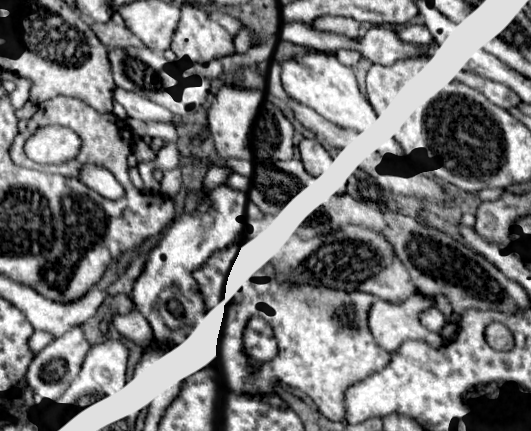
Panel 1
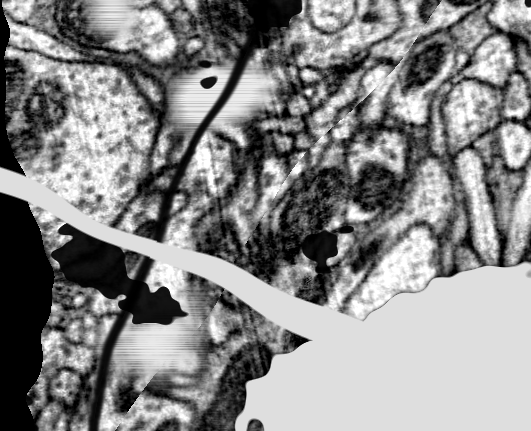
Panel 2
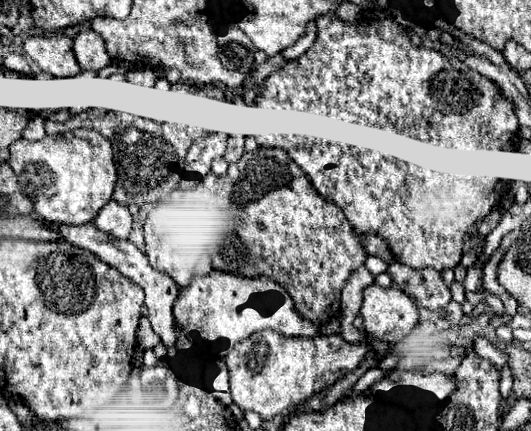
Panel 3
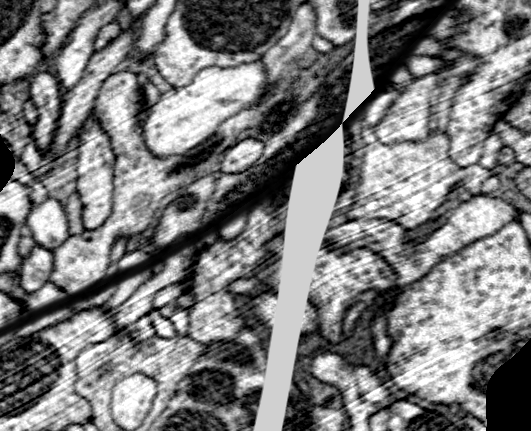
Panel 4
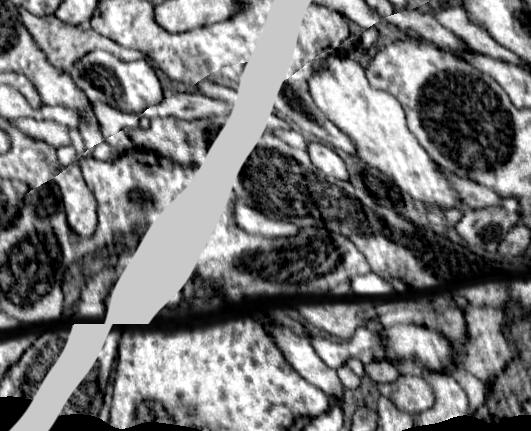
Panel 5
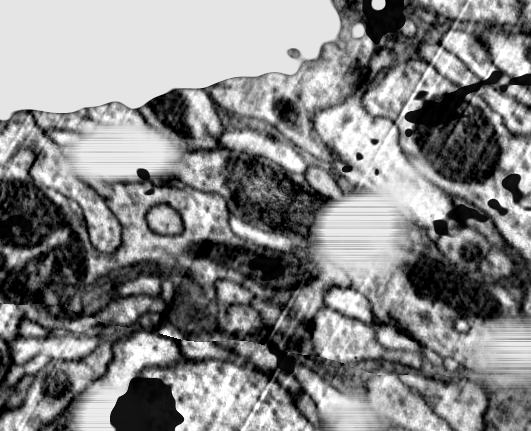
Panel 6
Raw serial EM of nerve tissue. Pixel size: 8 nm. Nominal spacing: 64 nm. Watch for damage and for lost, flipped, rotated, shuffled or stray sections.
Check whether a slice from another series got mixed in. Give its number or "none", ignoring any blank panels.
3

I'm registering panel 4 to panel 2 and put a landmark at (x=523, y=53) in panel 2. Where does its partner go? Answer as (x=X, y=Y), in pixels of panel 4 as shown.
(x=18, y=305)

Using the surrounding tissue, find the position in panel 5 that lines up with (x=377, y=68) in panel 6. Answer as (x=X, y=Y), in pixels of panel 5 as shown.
(x=372, y=41)

